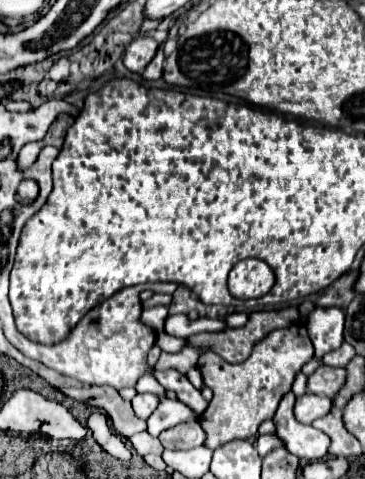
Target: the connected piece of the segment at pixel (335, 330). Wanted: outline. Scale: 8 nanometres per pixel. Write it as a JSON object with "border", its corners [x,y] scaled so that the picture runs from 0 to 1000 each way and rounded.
{"border":[[[863,643],[841,660],[847,701],[863,722],[863,747],[874,756],[896,735],[923,731],[940,718],[940,676],[945,656],[934,643]]]}

